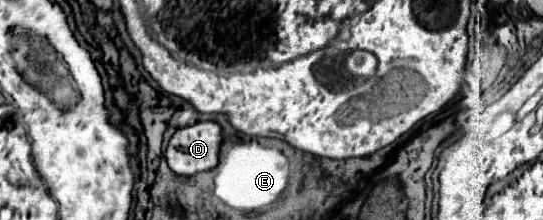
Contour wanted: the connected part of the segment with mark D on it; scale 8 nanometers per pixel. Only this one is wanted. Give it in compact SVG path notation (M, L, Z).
M201 121L179 129L165 151L165 159L173 173L191 177L219 163L219 149L223 143L223 127L217 121Z

